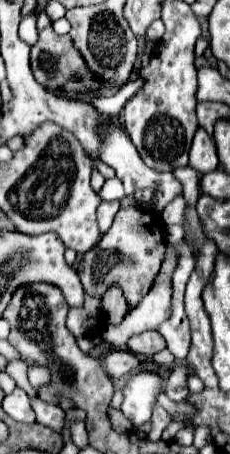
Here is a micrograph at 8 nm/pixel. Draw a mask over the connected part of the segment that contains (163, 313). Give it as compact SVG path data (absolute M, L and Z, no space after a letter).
M167 249L167 255L161 265L161 275L155 287L147 293L147 297L131 313L127 313L119 325L105 325L103 339L107 343L115 347L125 347L131 335L157 327L169 315L169 299L171 299L169 275L173 267L175 267L175 253L173 249Z

